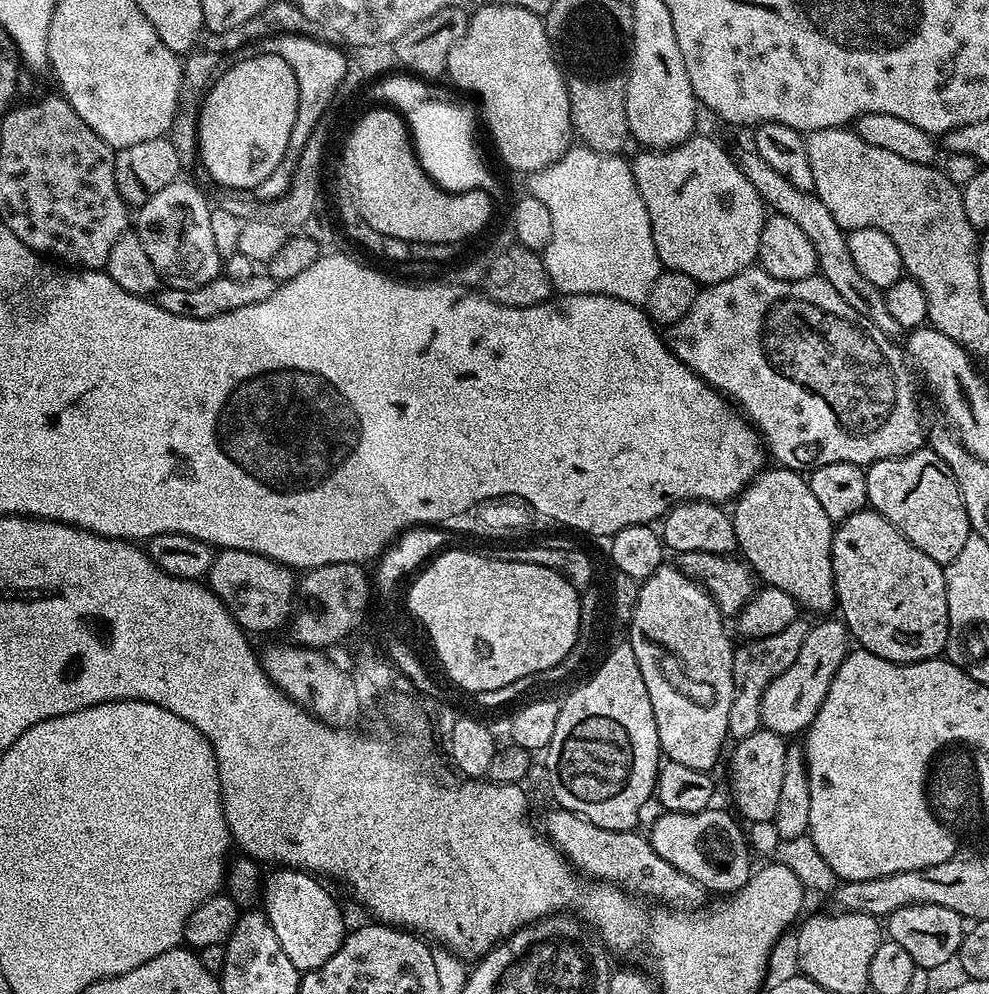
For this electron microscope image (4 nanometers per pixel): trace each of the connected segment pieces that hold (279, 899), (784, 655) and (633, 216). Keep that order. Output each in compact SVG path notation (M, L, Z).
M277 867L263 877L262 910L274 926L274 935L278 938L286 958L294 962L300 973L306 973L330 962L334 954L344 944L346 927L344 916L336 905L336 900L319 884L311 872L299 868Z
M797 618L786 626L786 630L778 630L778 634L763 636L757 640L745 639L744 645L737 647L732 654L734 662L734 702L730 702L730 722L728 734L733 741L742 738L750 738L750 734L759 732L762 725L760 711L762 710L762 698L766 694L766 686L778 678L790 666L794 666L794 658L798 658L798 650L802 650L802 642L806 642L809 621Z
M573 146L568 149L568 152L561 160L554 162L550 166L546 166L542 170L531 173L527 177L527 195L538 198L538 202L542 202L550 210L550 219L554 226L554 234L550 234L550 242L544 247L542 259L546 266L546 274L557 293L565 296L613 296L622 302L630 302L637 306L643 306L650 294L650 286L654 286L654 278L658 278L658 274L662 271L662 265L658 258L658 250L654 250L654 234L650 230L650 214L646 214L646 202L642 202L642 194L634 182L632 165L627 159L623 160L624 158L620 154L607 156L601 152L596 152L593 148Z

